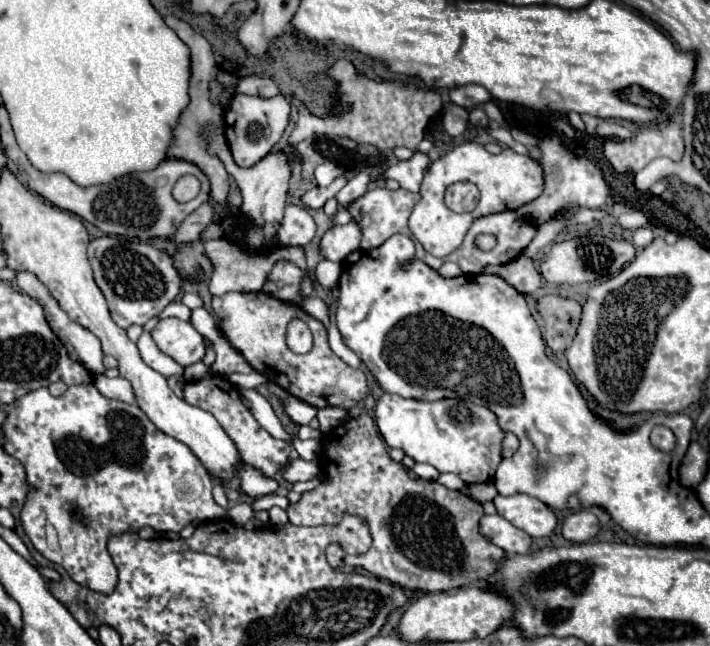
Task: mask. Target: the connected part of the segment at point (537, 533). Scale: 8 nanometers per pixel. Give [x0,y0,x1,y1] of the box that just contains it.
[492,494,556,538]

